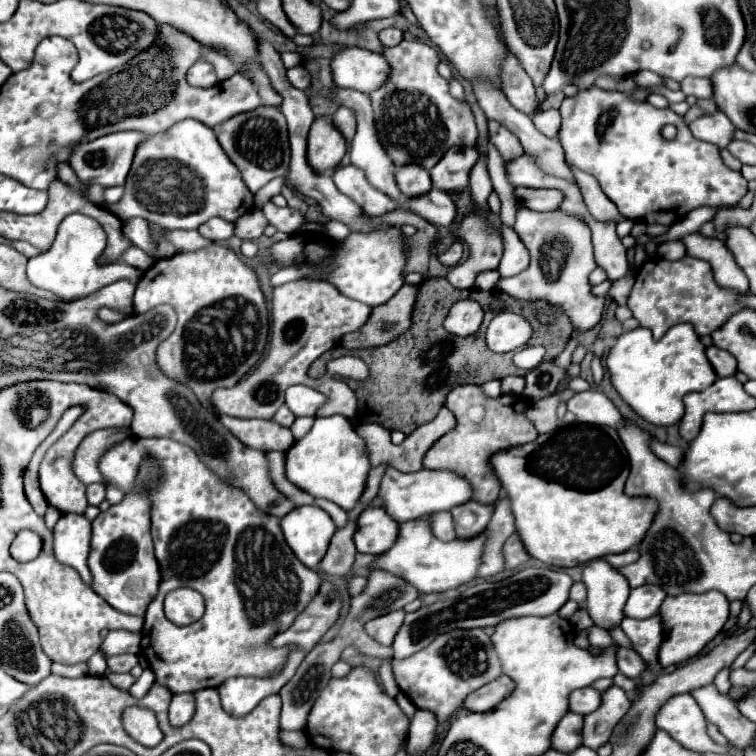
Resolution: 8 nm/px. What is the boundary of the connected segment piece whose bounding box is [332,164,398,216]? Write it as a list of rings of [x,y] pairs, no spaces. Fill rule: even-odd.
[[[352,164],[334,168],[332,180],[342,194],[346,194],[356,204],[360,204],[360,208],[364,208],[364,212],[370,216],[382,216],[382,214],[398,208],[398,202],[384,196],[384,192],[372,188],[372,184],[368,184],[364,172]]]

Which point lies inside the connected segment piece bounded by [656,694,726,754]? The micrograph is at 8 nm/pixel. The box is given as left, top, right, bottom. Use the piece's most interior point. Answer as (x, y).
(681, 717)

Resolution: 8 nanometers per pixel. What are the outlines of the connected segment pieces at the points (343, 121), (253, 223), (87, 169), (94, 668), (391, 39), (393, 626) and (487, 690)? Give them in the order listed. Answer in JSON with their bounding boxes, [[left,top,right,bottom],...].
[[332,108,356,142],[236,208,268,240],[70,132,146,186],[88,652,106,676],[378,28,402,46],[364,610,406,644],[464,676,514,712]]

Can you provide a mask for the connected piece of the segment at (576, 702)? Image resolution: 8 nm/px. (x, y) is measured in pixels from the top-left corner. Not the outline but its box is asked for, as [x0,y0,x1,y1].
[570,688,602,714]

